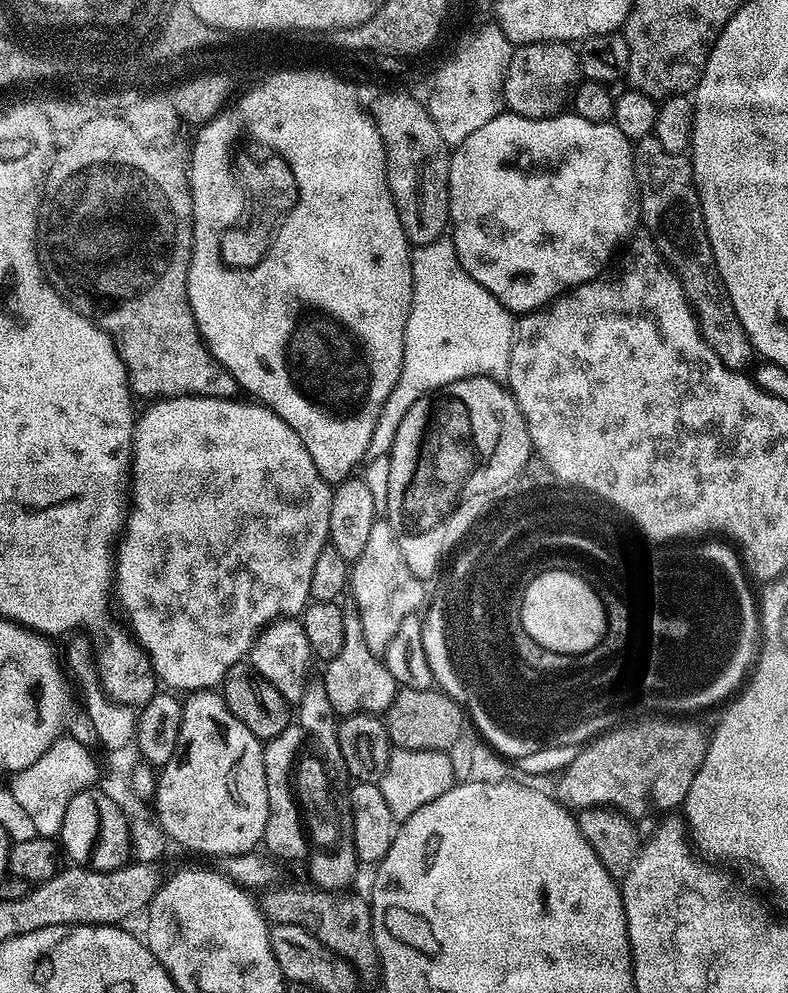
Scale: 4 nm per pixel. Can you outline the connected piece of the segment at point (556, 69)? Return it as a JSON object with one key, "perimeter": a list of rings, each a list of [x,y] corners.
{"perimeter":[[[571,43],[521,44],[513,51],[504,76],[504,104],[507,111],[526,118],[555,116],[565,111],[580,79],[580,58]]]}

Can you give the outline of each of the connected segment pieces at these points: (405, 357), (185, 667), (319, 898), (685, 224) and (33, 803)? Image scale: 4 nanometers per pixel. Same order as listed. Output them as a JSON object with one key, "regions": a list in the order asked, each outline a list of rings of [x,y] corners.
{"regions":[[[[441,238],[430,244],[421,244],[412,249],[412,305],[410,318],[404,331],[404,349],[402,350],[402,370],[394,390],[390,390],[390,398],[382,406],[382,414],[378,418],[378,426],[374,426],[374,435],[370,437],[367,459],[383,461],[394,446],[394,434],[398,426],[402,426],[402,418],[406,418],[406,410],[418,402],[426,394],[439,388],[447,388],[452,382],[471,376],[488,376],[491,380],[501,382],[508,379],[510,366],[510,350],[512,349],[513,313],[508,311],[490,290],[483,288],[462,266],[456,248],[451,239]]],[[[209,396],[156,398],[141,416],[139,413],[135,417],[132,429],[130,503],[126,508],[122,535],[114,548],[114,600],[120,603],[132,627],[131,635],[152,664],[157,681],[165,689],[177,693],[191,694],[223,685],[224,675],[251,653],[252,644],[268,625],[281,618],[299,617],[310,603],[314,564],[323,548],[330,544],[328,531],[333,485],[318,474],[310,450],[306,450],[302,438],[298,438],[296,431],[280,415],[259,402],[240,399],[223,400]]],[[[315,886],[308,888],[280,888],[262,900],[262,908],[272,924],[297,924],[328,948],[352,963],[353,968],[375,969],[378,964],[376,943],[372,933],[372,906],[367,899],[352,894],[321,892]]],[[[653,134],[635,141],[632,161],[640,191],[640,219],[643,227],[648,227],[649,229],[645,229],[666,249],[666,259],[675,269],[676,276],[684,286],[686,298],[692,304],[692,310],[700,324],[700,333],[704,335],[704,341],[710,346],[710,350],[714,350],[714,354],[718,354],[718,358],[722,358],[724,365],[733,372],[744,372],[747,364],[753,363],[754,349],[746,330],[742,330],[742,322],[738,322],[738,314],[730,302],[728,291],[724,289],[724,283],[716,269],[712,247],[706,234],[706,222],[702,214],[700,195],[696,193],[696,186],[692,178],[689,157],[684,154],[670,154],[670,150],[665,150],[662,142],[658,142],[658,138]]],[[[62,734],[50,746],[50,750],[46,750],[46,754],[38,758],[38,762],[33,762],[26,766],[26,770],[11,777],[10,789],[14,799],[34,822],[37,836],[59,837],[62,818],[66,818],[66,806],[70,806],[70,798],[97,783],[98,772],[96,774],[96,760],[92,753],[91,747],[83,745],[70,734]]]]}

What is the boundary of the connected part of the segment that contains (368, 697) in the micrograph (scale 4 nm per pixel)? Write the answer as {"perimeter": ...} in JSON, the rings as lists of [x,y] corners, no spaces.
{"perimeter":[[[345,599],[342,607],[344,609],[342,623],[346,630],[346,638],[342,641],[342,650],[338,650],[338,655],[323,665],[322,683],[326,690],[326,698],[330,698],[332,711],[341,717],[352,716],[355,712],[387,713],[390,702],[394,702],[398,687],[394,674],[390,674],[383,659],[372,652],[370,646],[366,646],[362,622],[353,600]]]}

